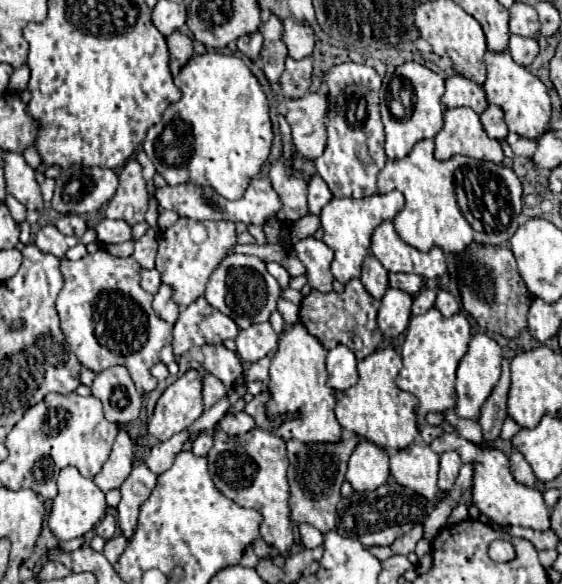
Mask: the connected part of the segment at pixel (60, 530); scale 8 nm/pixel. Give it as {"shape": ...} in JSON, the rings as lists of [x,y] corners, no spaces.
{"shape":[[[66,466],[58,476],[58,496],[52,500],[52,508],[48,512],[48,528],[60,542],[68,542],[72,538],[84,536],[90,532],[106,514],[104,492],[90,480],[84,478],[74,466]]]}

